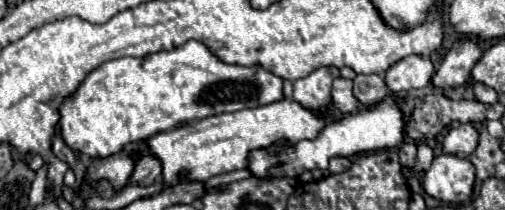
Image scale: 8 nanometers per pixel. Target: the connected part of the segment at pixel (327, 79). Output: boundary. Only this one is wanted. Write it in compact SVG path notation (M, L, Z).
M318 68L306 78L300 78L294 82L294 102L302 104L304 108L312 112L326 112L332 106L330 90L334 78L338 78L340 72L336 68Z

